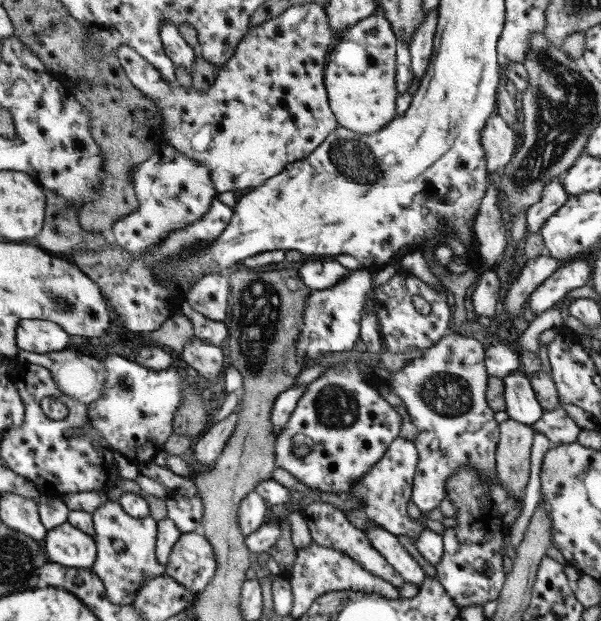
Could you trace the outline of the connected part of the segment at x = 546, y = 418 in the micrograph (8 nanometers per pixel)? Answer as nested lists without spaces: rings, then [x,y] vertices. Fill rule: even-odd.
[[[561,407],[544,412],[542,417],[531,426],[535,431],[546,435],[551,445],[574,443],[582,430]]]

